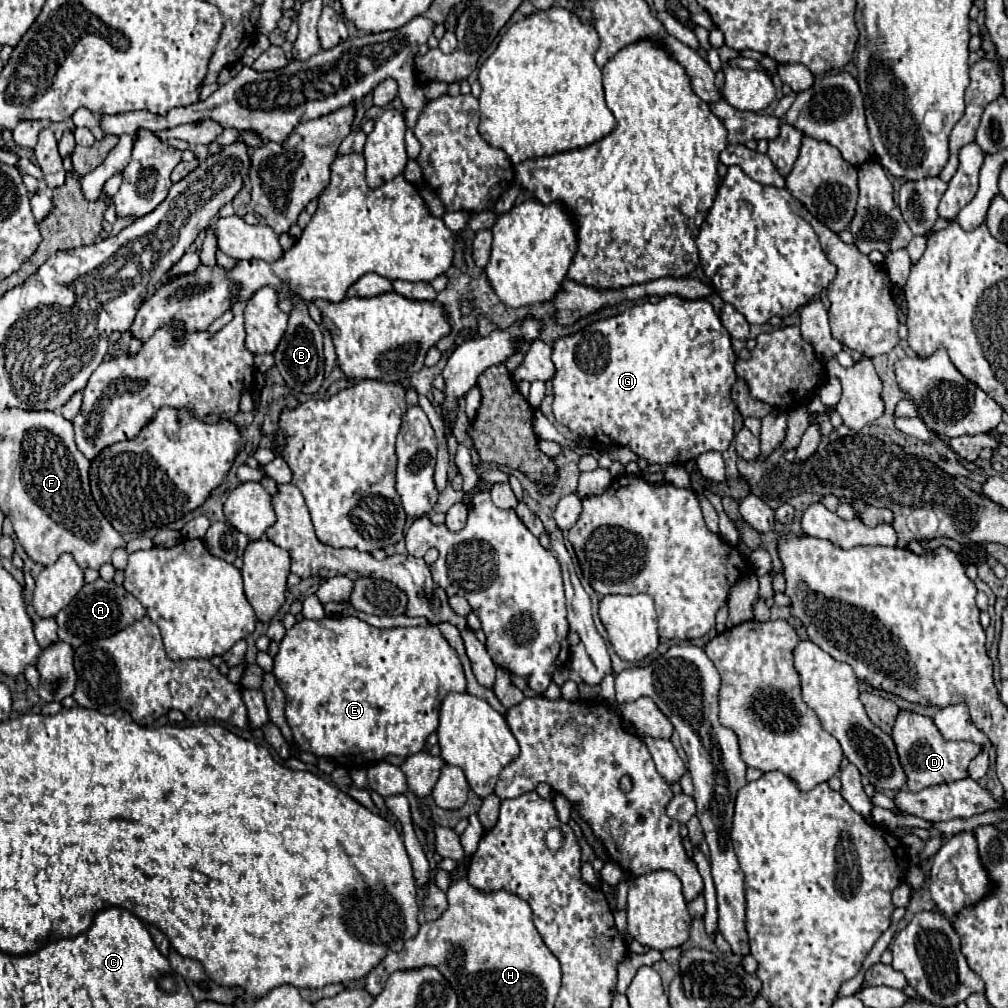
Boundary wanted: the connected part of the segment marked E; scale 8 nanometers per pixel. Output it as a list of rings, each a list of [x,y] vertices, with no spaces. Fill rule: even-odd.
[[[323,617],[319,621],[309,621],[303,619],[301,623],[295,623],[293,629],[287,631],[285,639],[279,645],[279,653],[275,657],[275,667],[273,675],[279,681],[279,687],[285,687],[285,717],[293,729],[293,739],[299,745],[299,749],[309,751],[319,757],[331,757],[337,765],[341,767],[365,767],[365,763],[375,763],[381,761],[385,755],[397,755],[397,757],[409,757],[413,753],[419,753],[425,747],[427,737],[437,729],[439,725],[439,709],[441,701],[445,699],[447,693],[451,691],[465,691],[467,689],[467,679],[461,667],[461,661],[455,653],[455,649],[447,643],[439,627],[433,625],[419,625],[419,627],[393,627],[393,629],[377,629],[367,623],[363,623],[357,617]]]

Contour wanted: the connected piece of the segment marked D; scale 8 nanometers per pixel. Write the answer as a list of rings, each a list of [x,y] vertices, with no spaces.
[[[911,711],[899,713],[891,737],[897,745],[899,761],[907,775],[907,791],[921,791],[937,783],[953,783],[969,777],[967,767],[981,753],[981,745],[973,741],[945,741],[929,717]]]

